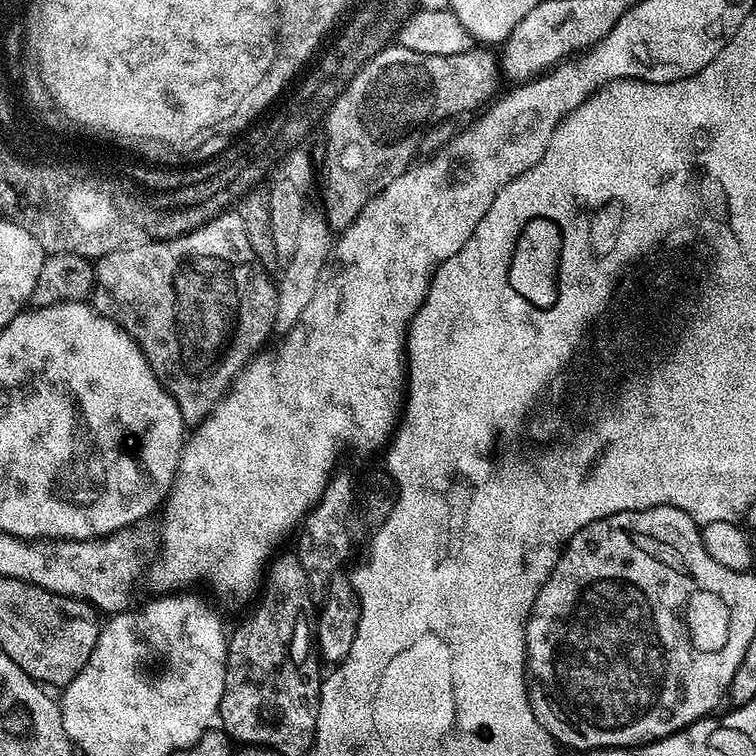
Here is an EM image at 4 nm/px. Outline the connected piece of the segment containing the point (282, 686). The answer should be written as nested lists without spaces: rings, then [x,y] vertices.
[[[277,555],[271,561],[266,572],[264,601],[256,608],[256,617],[248,620],[240,628],[240,637],[228,649],[228,673],[224,679],[224,703],[222,720],[228,724],[237,724],[244,728],[243,743],[261,748],[273,747],[271,736],[285,736],[288,740],[300,744],[301,753],[308,753],[312,741],[316,738],[318,714],[320,713],[320,686],[322,683],[321,661],[300,660],[295,664],[288,657],[288,647],[292,644],[292,635],[296,632],[296,623],[300,620],[300,607],[304,604],[304,595],[309,595],[307,572],[301,561],[295,556]]]

